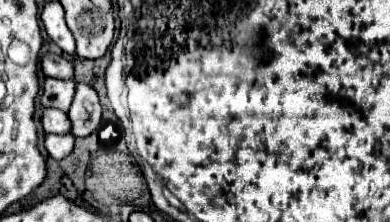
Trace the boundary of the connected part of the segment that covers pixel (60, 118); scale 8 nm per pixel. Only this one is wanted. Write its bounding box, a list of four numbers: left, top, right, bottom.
[41,109,71,133]

